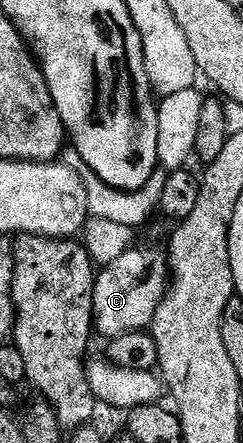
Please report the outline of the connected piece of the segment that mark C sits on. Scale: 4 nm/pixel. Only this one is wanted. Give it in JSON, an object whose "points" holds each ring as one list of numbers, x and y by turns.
{"points":[[129,247,124,254,119,255,118,259,109,265,103,266,95,274,92,283,92,319,94,329,97,334,101,333,104,339,121,337,127,333,139,333,147,330,151,326,154,311,162,303,164,294,168,291,170,284,170,270,168,267,167,256,156,249,135,249]]}

